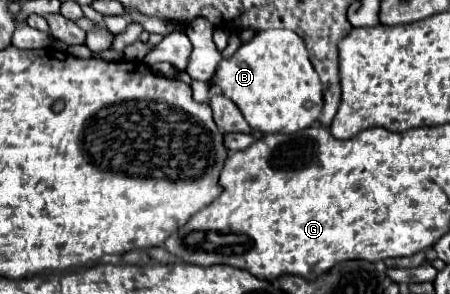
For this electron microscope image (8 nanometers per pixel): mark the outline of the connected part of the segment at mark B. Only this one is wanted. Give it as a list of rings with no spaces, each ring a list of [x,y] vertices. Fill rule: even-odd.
[[[263,30],[249,42],[241,44],[231,58],[223,58],[213,74],[211,96],[221,94],[237,104],[249,126],[261,134],[293,134],[311,126],[323,110],[323,88],[319,74],[313,70],[303,38],[291,30]]]

